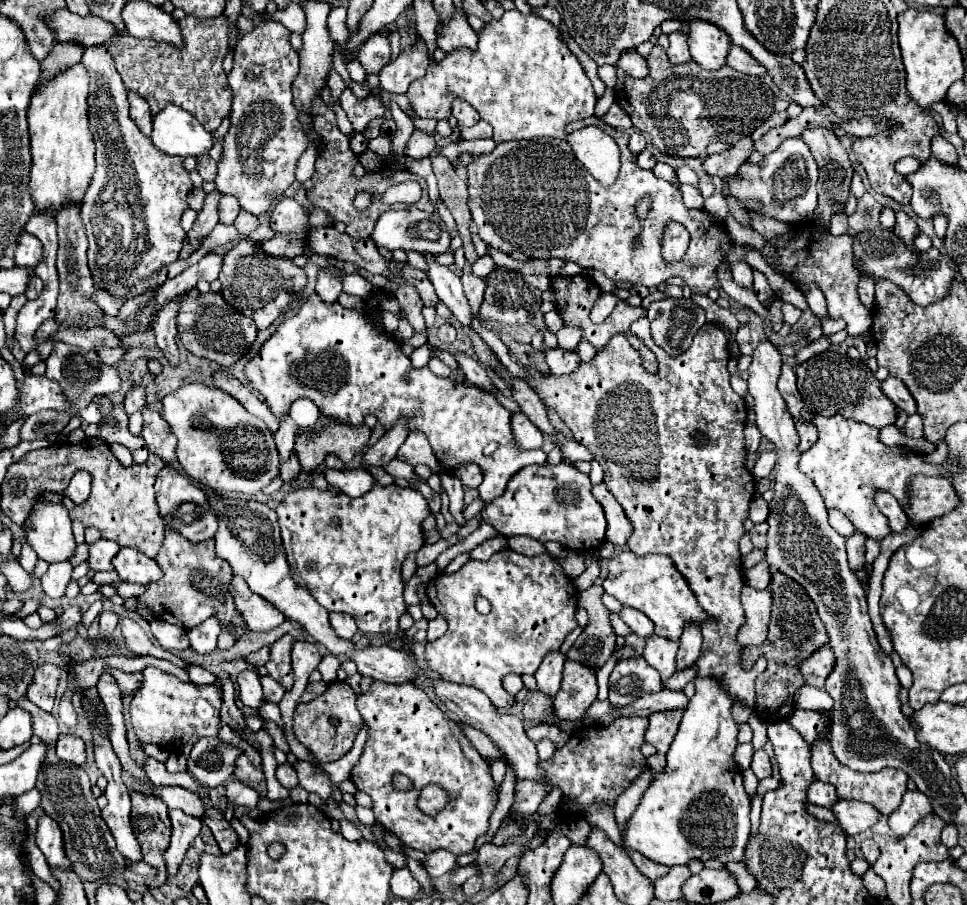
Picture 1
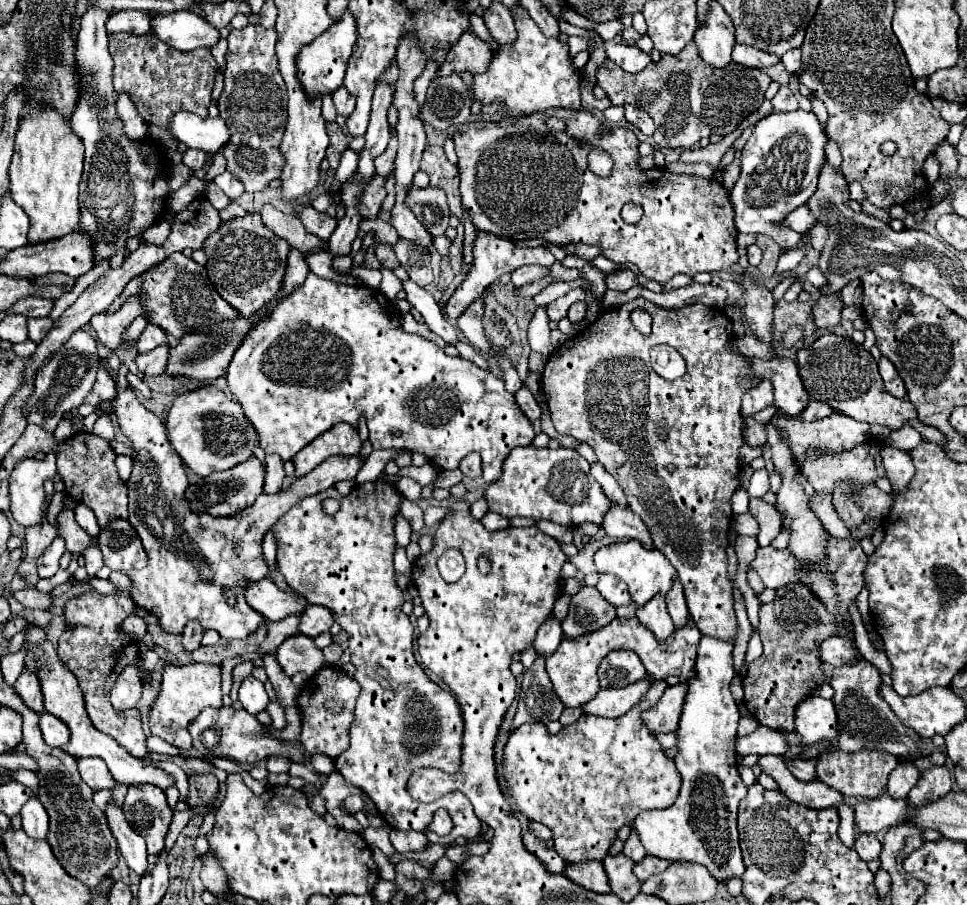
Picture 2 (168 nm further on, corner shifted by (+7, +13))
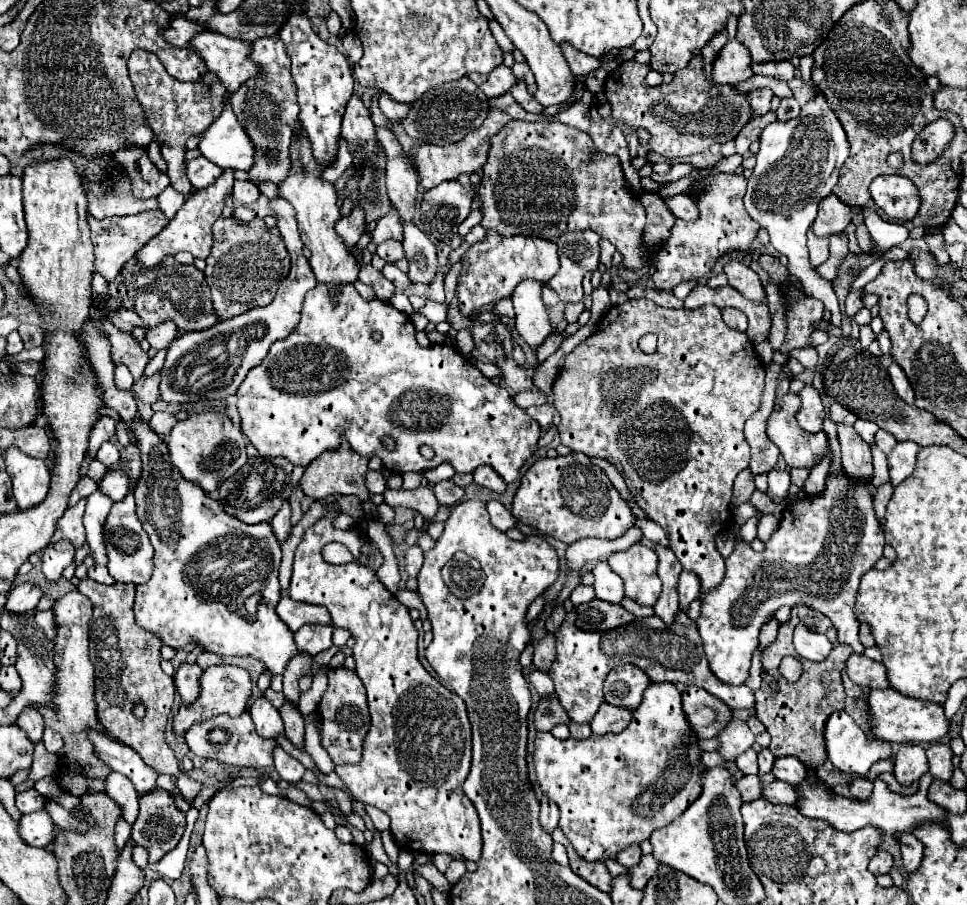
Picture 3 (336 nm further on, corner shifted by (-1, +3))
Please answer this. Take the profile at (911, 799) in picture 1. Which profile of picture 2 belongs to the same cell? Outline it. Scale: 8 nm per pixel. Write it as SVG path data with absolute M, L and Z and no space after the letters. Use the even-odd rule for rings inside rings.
M901 759L899 765L889 775L889 783L887 783L889 795L893 795L893 799L905 799L911 787L917 783L917 777L919 777L919 769L915 767L915 763L911 759Z

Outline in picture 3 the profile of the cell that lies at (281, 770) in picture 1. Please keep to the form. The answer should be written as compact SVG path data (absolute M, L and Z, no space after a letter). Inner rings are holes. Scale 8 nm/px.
M277 747L273 751L273 759L275 759L275 769L277 769L277 773L279 773L279 777L283 781L287 781L287 783L301 781L303 773L305 773L305 767L297 759L293 759L291 755L287 755L281 747Z

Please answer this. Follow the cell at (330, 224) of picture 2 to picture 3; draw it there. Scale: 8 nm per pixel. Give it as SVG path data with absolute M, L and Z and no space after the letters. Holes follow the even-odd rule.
M353 209L349 215L345 215L337 221L335 229L337 229L337 235L345 241L347 249L355 247L359 237L365 231L365 213L361 209Z

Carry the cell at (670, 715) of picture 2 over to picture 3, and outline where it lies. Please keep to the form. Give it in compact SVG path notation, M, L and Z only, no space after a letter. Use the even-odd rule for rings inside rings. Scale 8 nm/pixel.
M687 687L683 691L683 711L689 727L699 739L717 737L717 733L727 725L733 715L731 709L711 693L701 687Z

